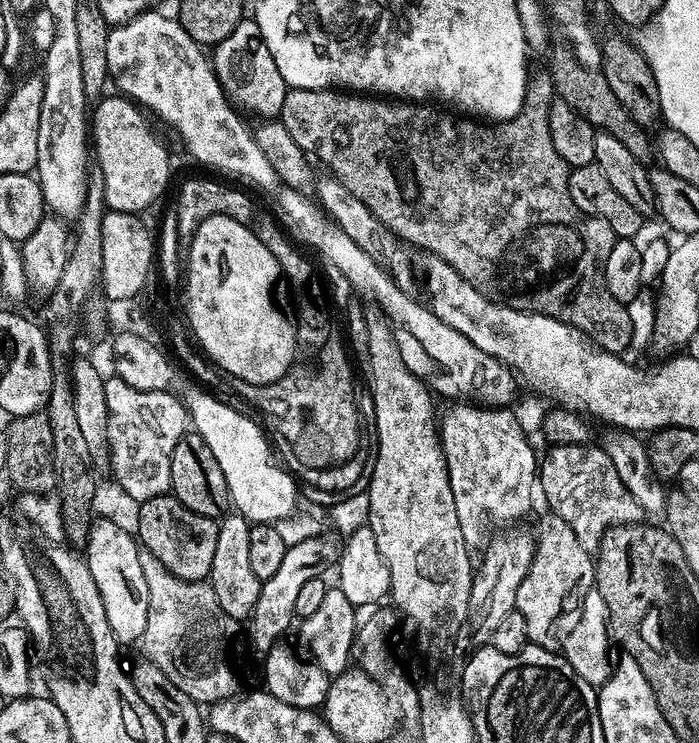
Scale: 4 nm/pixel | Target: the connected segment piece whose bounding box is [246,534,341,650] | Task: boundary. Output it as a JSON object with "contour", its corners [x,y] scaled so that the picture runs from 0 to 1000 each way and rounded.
{"contour":[[[468,719],[445,721],[423,734],[412,735],[409,751],[398,760],[392,778],[376,782],[369,799],[369,810],[363,816],[361,828],[352,840],[352,851],[361,855],[361,867],[371,875],[382,875],[405,856],[406,849],[421,836],[421,810],[432,790],[432,783],[443,783],[443,778],[464,775],[468,764],[486,752],[488,734],[479,732]]]}

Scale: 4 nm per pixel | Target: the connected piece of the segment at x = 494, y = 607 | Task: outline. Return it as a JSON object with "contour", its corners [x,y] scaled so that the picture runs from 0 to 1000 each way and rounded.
{"contour":[[[732,711],[700,729],[675,777],[668,844],[675,845],[677,868],[697,868],[707,847],[718,838],[718,832],[724,832],[724,826],[730,826],[730,821],[738,817],[741,789],[747,789],[747,778],[753,778],[753,767],[765,743],[767,728],[760,720],[755,723],[750,711]]]}

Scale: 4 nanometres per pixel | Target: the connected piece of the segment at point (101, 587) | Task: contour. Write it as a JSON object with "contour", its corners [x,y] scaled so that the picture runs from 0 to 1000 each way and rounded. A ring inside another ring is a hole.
{"contour":[[[139,699],[126,720],[123,752],[129,773],[134,773],[134,789],[146,799],[146,816],[152,816],[152,837],[163,848],[166,865],[182,869],[205,863],[209,848],[210,821],[215,814],[215,799],[209,794],[209,779],[203,770],[202,734],[196,723],[163,703]]]}

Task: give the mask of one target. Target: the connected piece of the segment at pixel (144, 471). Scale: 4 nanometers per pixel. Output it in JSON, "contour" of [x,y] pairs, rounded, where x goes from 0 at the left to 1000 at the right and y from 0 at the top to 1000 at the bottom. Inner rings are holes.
{"contour":[[[156,505],[152,520],[152,552],[155,553],[155,606],[159,639],[187,670],[209,674],[236,666],[245,658],[243,616],[255,590],[270,575],[270,550],[265,540],[245,533],[245,526],[193,524],[172,506]]]}

